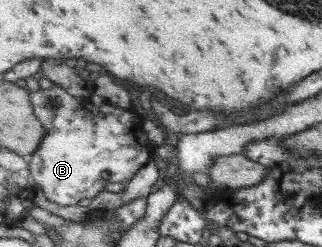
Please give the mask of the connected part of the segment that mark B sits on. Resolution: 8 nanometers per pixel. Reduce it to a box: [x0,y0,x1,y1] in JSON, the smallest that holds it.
[28,84,153,206]

